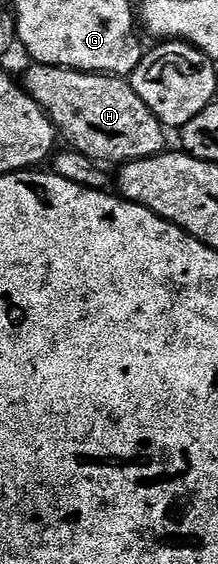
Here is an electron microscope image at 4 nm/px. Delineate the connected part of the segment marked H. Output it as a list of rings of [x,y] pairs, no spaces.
[[[37,63],[29,66],[26,73],[24,88],[29,97],[50,117],[50,122],[63,138],[68,140],[69,148],[78,153],[88,155],[88,159],[97,161],[103,166],[121,167],[129,161],[139,161],[145,157],[156,157],[159,153],[167,152],[166,133],[161,121],[153,111],[136,95],[130,86],[129,80],[108,73],[83,73],[80,69],[62,69],[59,65],[40,65]]]

